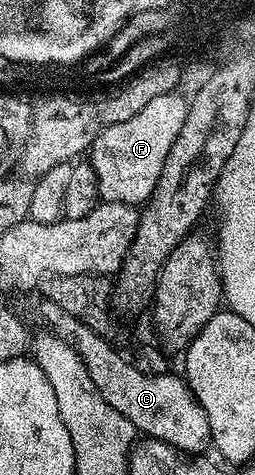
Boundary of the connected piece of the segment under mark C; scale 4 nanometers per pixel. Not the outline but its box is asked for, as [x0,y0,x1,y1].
[38,301,211,456]

